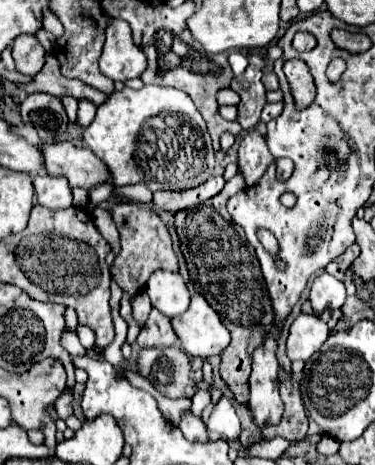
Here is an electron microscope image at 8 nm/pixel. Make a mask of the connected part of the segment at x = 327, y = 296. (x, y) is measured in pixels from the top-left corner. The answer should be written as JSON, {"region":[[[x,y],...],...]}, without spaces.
{"region":[[[321,273],[311,287],[311,305],[315,311],[339,309],[345,303],[345,287],[329,273]]]}

